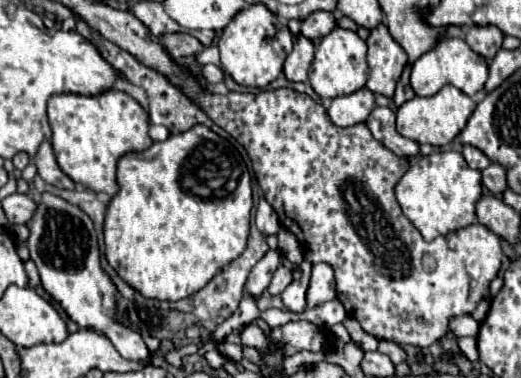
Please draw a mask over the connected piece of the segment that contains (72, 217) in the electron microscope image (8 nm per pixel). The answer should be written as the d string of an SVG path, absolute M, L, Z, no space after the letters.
M43 194L29 230L31 236L27 240L27 248L39 270L45 292L49 292L51 298L61 304L61 308L73 322L77 322L77 326L91 328L107 336L123 358L135 362L145 360L149 350L145 348L140 333L113 322L117 308L117 288L101 268L99 244L91 218L67 200L53 194Z

